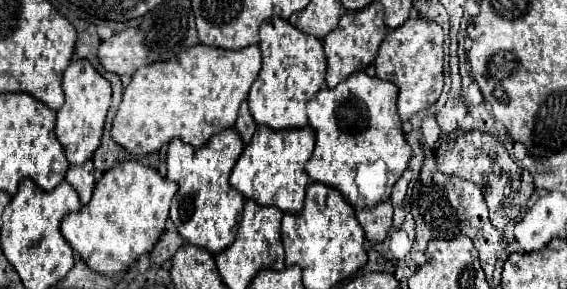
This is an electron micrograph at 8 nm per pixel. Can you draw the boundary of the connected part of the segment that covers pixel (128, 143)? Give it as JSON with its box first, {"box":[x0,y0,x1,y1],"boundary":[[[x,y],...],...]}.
{"box":[112,45,262,155],"boundary":[[[194,45],[170,61],[140,67],[124,91],[124,99],[112,123],[112,139],[134,155],[158,151],[174,137],[192,147],[202,147],[218,131],[230,129],[240,103],[248,97],[262,65],[260,47],[238,51]]]}

